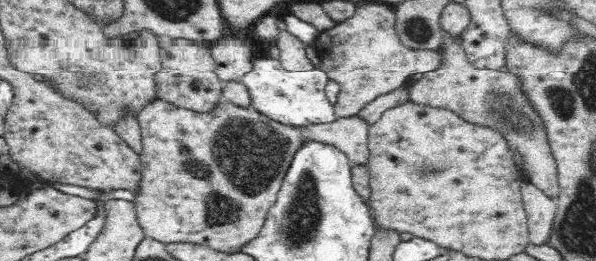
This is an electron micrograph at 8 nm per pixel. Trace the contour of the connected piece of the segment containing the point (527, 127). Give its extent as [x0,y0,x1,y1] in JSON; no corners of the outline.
[406,32,560,198]

